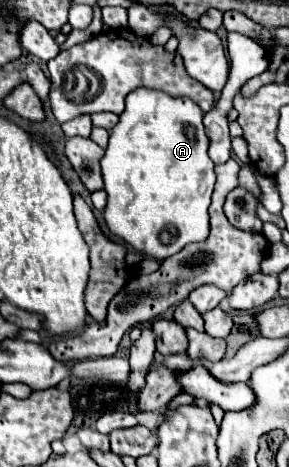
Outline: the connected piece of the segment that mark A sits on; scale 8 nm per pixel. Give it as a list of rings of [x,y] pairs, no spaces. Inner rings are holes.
[[[136,89],[126,97],[126,109],[120,115],[120,121],[116,123],[116,127],[110,131],[110,141],[108,141],[106,153],[100,159],[102,177],[104,177],[104,191],[108,193],[108,201],[106,201],[106,207],[104,207],[104,221],[106,221],[108,231],[112,235],[120,237],[122,241],[126,241],[134,251],[138,251],[142,255],[148,255],[156,261],[164,261],[164,259],[172,257],[174,253],[178,253],[188,243],[202,241],[202,239],[208,237],[208,205],[210,205],[210,195],[212,195],[212,189],[214,189],[216,175],[214,175],[214,163],[208,157],[208,137],[204,133],[202,115],[204,115],[204,111],[198,109],[198,105],[194,105],[194,101],[190,101],[190,99],[174,99],[174,97],[168,97],[166,93],[156,93],[154,89]],[[170,229],[176,229],[174,237],[166,243],[160,241],[160,235],[164,231],[170,231]]]

